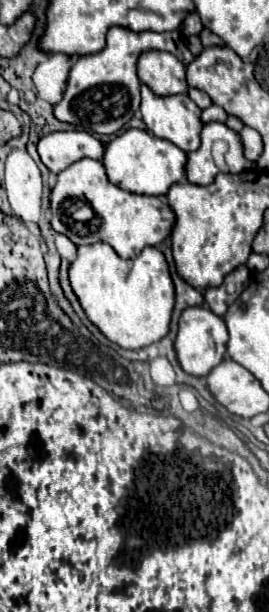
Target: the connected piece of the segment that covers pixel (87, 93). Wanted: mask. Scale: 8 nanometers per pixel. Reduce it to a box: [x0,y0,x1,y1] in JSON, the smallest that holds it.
[54,26,194,134]

